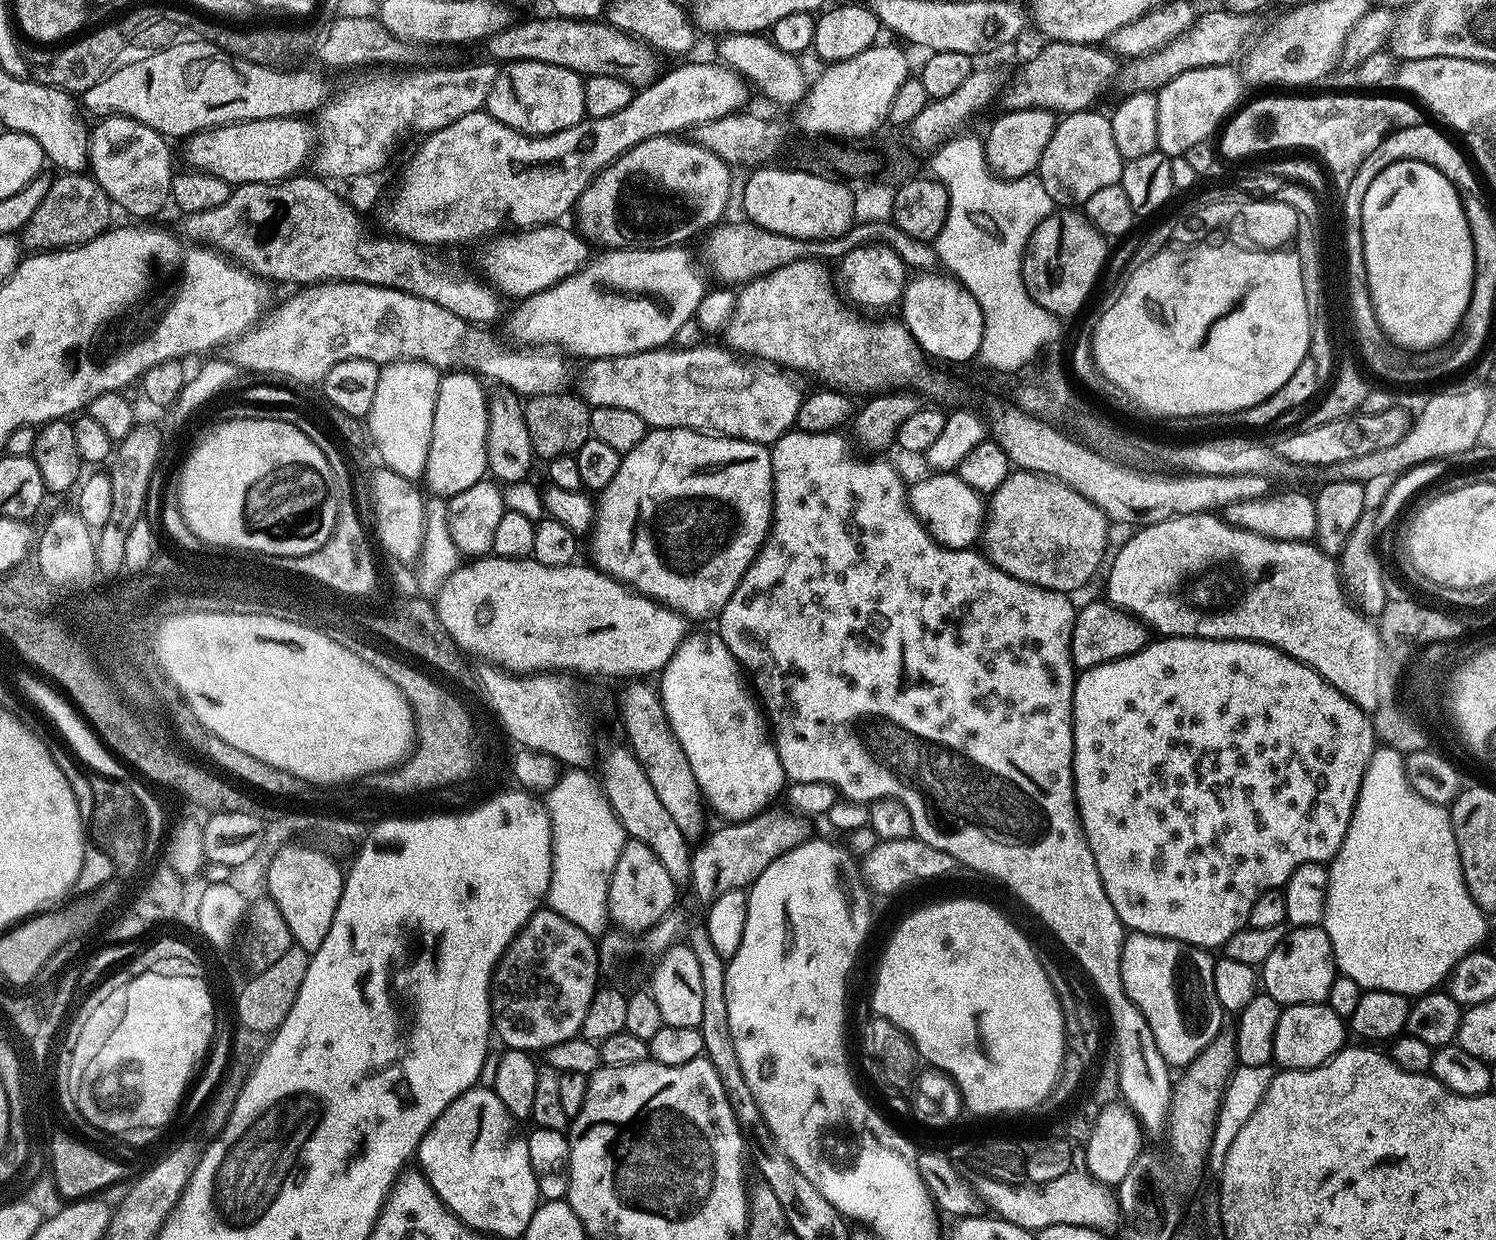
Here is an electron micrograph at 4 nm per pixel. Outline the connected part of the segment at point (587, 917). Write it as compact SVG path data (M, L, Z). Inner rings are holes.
M572 766L561 771L556 785L546 793L552 818L552 873L546 904L562 914L566 922L574 922L574 926L586 930L588 936L600 938L610 928L608 891L614 866L618 866L618 854L622 854L626 843L626 833L600 789L599 779L584 770Z

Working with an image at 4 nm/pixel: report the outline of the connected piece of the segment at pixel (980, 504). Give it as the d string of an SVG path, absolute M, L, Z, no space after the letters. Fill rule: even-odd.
M933 471L928 475L932 476L909 487L908 501L914 514L943 548L971 549L975 545L972 543L975 540L977 543L981 539L986 523L985 497L970 486L966 486L966 482L962 482L962 478L957 476L955 471Z

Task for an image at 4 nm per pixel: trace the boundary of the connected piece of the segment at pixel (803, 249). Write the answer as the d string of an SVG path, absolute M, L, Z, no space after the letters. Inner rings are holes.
M746 220L734 224L722 224L713 229L710 240L712 264L725 283L742 284L772 272L775 268L802 260L836 260L836 248L832 248L832 238L826 240L806 240L793 236L774 234Z

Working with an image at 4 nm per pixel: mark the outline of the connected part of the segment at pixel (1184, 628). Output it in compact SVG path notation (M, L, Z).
M1210 512L1186 514L1178 518L1170 518L1166 522L1145 524L1137 527L1136 532L1116 552L1116 557L1107 565L1108 568L1108 596L1107 603L1121 612L1138 620L1153 633L1161 637L1166 636L1201 636L1207 640L1253 640L1259 644L1269 644L1284 655L1310 666L1326 682L1330 682L1346 698L1350 698L1360 708L1374 707L1380 691L1386 686L1386 674L1382 670L1382 654L1380 644L1376 644L1376 632L1372 632L1373 621L1356 607L1344 590L1340 578L1340 569L1333 557L1326 555L1315 543L1303 540L1275 540L1266 538L1262 534L1254 534L1250 530L1233 528L1219 515Z

